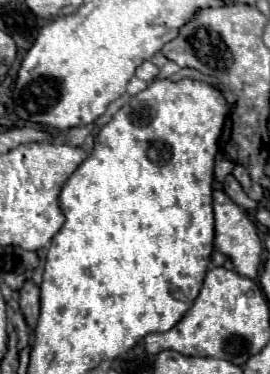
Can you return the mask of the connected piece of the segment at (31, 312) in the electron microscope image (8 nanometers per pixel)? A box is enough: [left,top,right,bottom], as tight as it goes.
[19,280,41,328]

